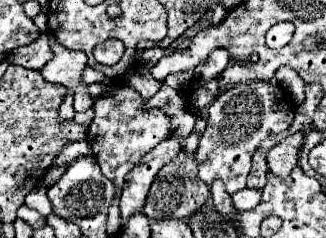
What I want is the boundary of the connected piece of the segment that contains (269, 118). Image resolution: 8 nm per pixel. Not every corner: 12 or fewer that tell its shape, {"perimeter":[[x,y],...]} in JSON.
{"perimeter":[[266,81],[216,97],[196,151],[206,185],[246,187],[268,135],[294,119],[290,95]]}

